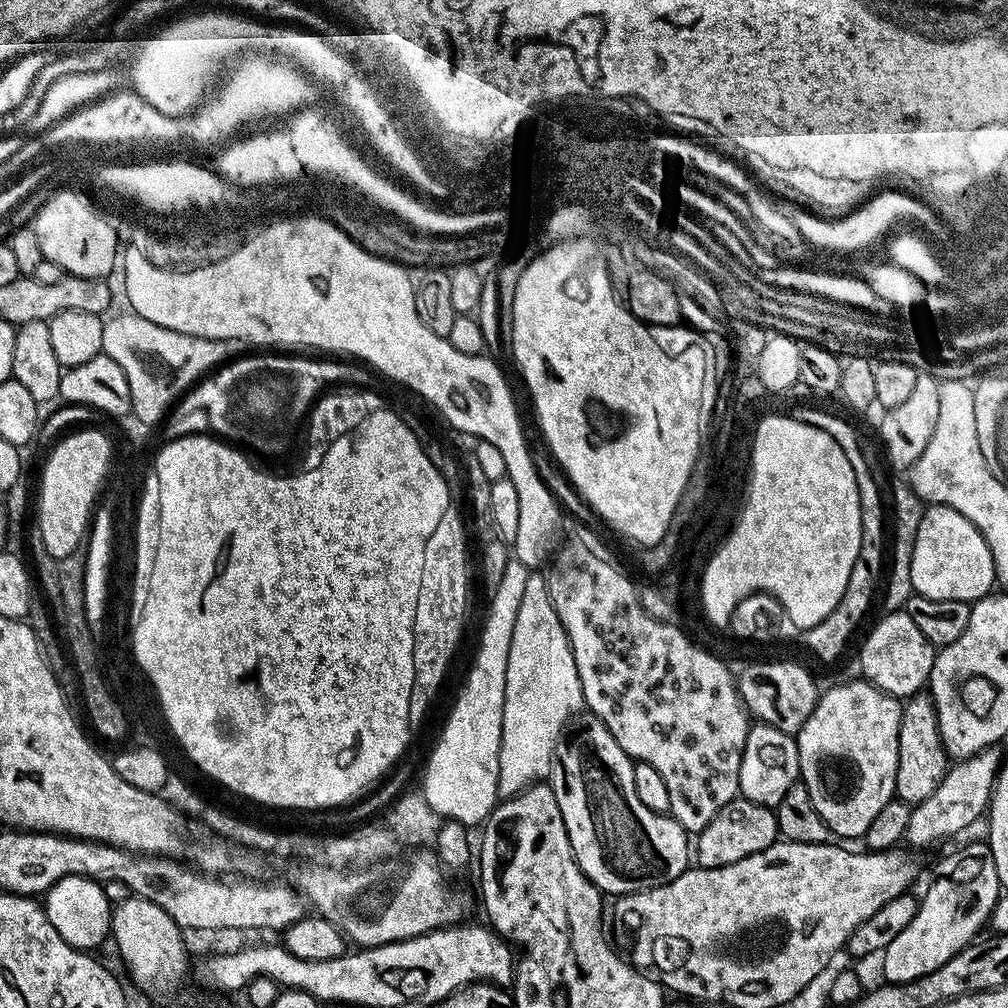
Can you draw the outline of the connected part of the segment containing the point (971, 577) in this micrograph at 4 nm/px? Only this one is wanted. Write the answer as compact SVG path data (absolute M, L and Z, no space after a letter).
M936 502L925 507L924 517L918 526L910 578L915 595L975 602L993 591L996 584L994 558L990 558L990 546L986 546L982 534L978 534L970 521L962 518L958 510Z

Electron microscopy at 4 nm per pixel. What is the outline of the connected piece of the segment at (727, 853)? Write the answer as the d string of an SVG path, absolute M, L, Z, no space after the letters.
M732 800L705 826L694 840L694 860L701 868L721 868L734 862L742 862L750 854L766 850L778 840L778 822L775 811L769 805L755 804L753 800Z

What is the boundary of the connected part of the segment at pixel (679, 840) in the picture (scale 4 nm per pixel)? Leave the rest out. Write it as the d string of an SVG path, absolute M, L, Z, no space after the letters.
M577 714L568 721L556 739L556 749L552 751L552 770L550 783L554 790L554 798L558 802L558 810L562 810L562 822L566 822L566 834L570 838L570 846L582 874L594 887L599 888L601 893L616 892L615 894L627 894L629 892L643 892L646 888L657 888L668 884L674 878L678 878L690 867L690 836L684 828L671 815L663 812L650 810L650 806L642 806L642 798L638 798L638 790L634 790L634 761L626 755L622 746L610 734L608 727L597 716L591 714Z

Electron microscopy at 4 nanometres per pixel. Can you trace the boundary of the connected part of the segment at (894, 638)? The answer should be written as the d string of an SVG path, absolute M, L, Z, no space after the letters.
M906 611L881 615L881 620L872 628L872 633L860 648L860 668L863 679L883 690L887 696L907 698L927 685L928 675L936 661L937 649L914 626L914 618Z

